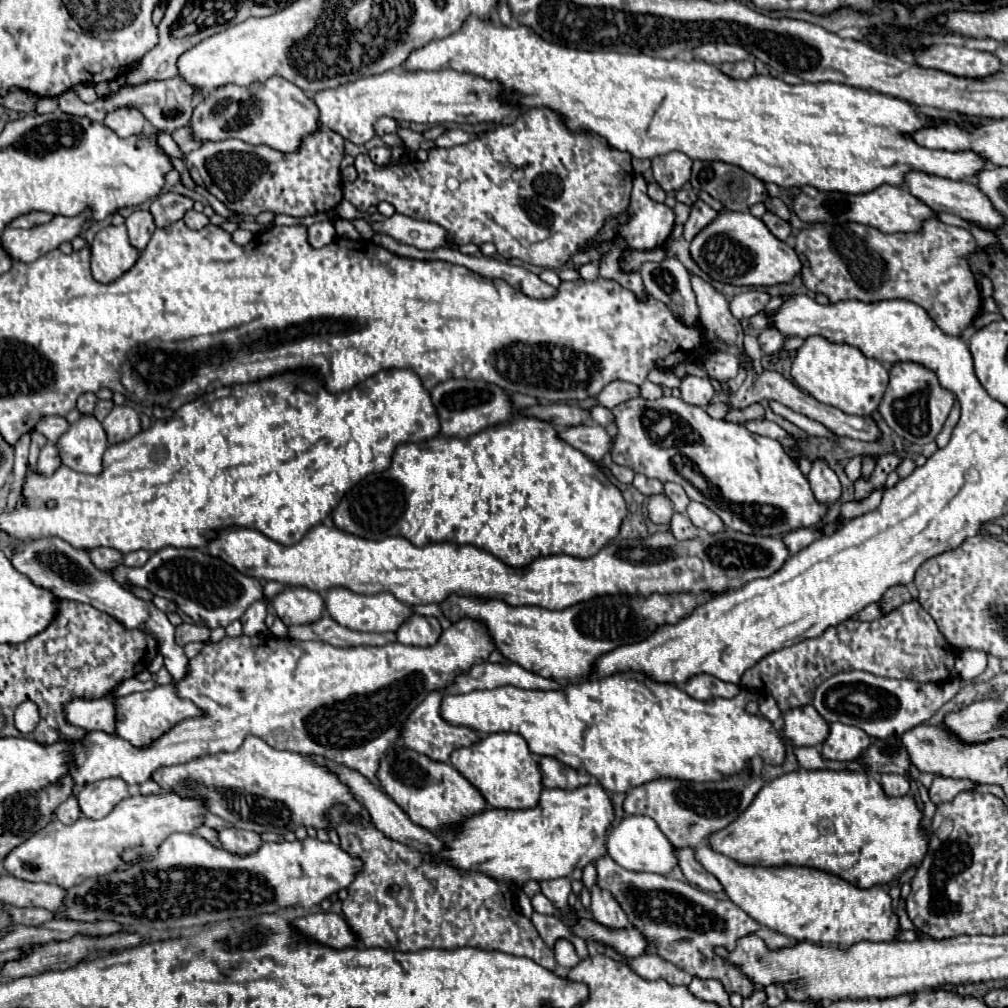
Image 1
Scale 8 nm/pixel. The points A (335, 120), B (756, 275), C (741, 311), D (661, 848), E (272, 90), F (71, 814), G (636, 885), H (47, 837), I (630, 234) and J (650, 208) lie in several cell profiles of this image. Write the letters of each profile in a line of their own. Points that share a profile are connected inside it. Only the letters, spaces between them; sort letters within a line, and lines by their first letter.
A
B
C
D
E
F
G
H
I J

